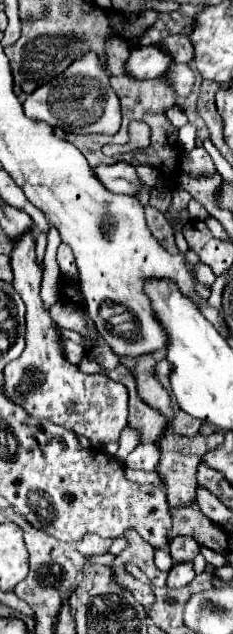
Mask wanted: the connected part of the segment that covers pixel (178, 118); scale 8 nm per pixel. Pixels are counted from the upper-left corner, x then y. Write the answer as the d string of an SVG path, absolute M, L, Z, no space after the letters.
M179 106L169 108L169 110L167 110L167 118L169 118L169 122L171 122L175 128L181 128L183 124L187 124L187 116L185 116L185 112L183 112Z

